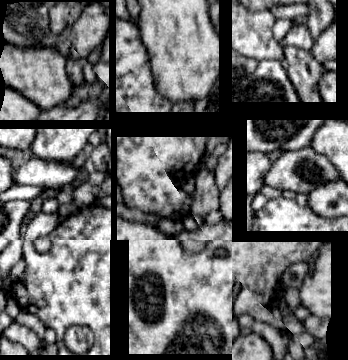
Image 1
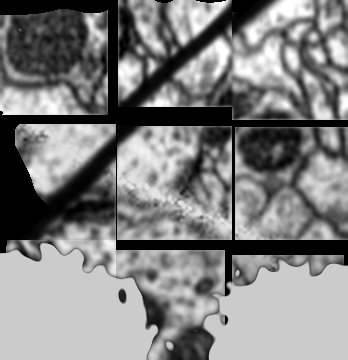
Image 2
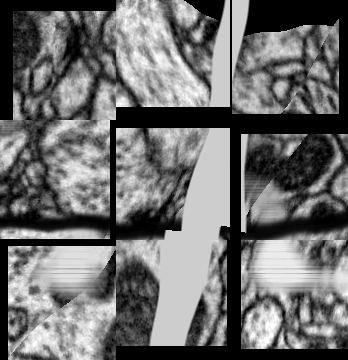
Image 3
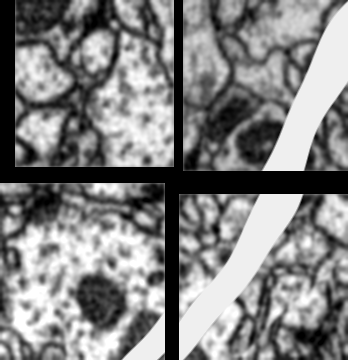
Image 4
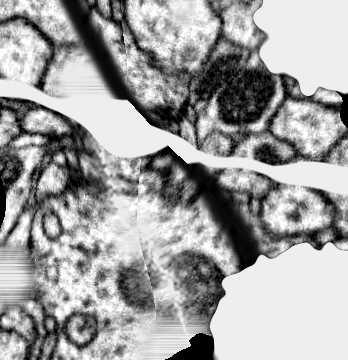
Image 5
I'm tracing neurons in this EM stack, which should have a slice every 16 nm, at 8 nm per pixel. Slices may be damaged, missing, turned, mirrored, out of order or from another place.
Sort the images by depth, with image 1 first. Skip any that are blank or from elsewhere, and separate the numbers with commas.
1, 3, 5, 2, 4

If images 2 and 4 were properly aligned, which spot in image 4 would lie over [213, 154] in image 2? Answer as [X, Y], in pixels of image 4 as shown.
[211, 149]

